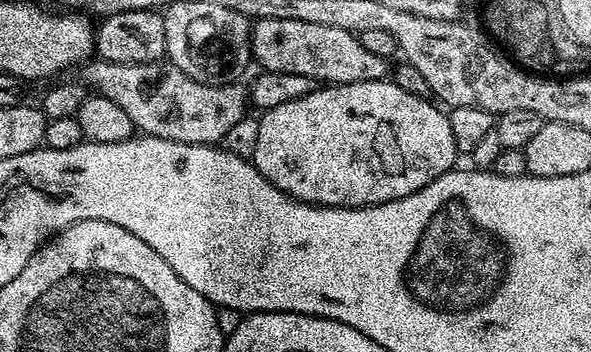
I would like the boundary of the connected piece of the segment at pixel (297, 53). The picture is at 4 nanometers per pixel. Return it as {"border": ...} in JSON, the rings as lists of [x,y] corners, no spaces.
{"border":[[[305,20],[255,22],[251,26],[251,53],[263,70],[297,72],[297,76],[309,76],[319,84],[378,82],[389,74],[388,59],[373,56],[356,35],[345,28],[329,28],[329,24],[305,24]]]}

